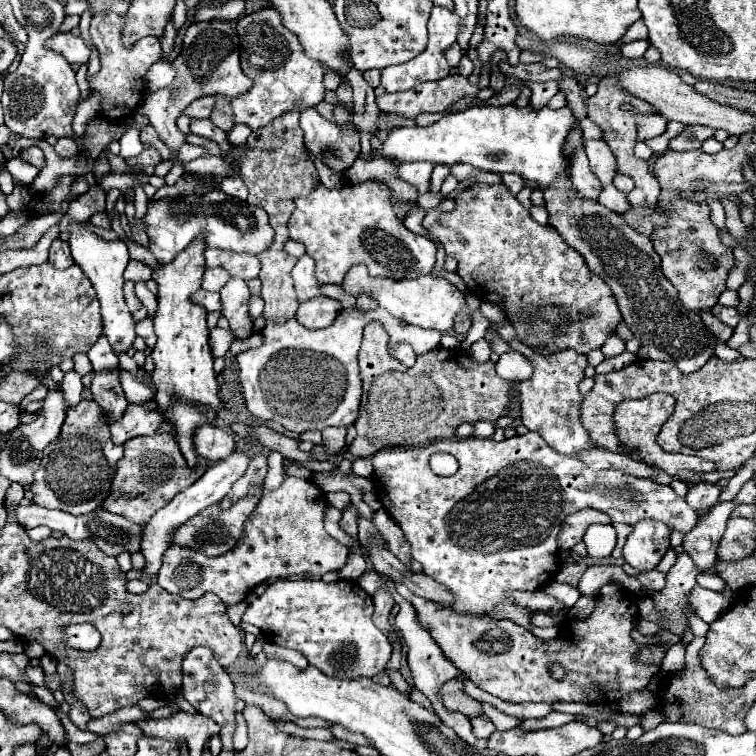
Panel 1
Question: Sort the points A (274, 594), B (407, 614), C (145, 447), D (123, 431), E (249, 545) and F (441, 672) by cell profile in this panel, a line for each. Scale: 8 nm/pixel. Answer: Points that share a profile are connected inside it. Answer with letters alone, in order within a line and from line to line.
A
B F
C
D
E

